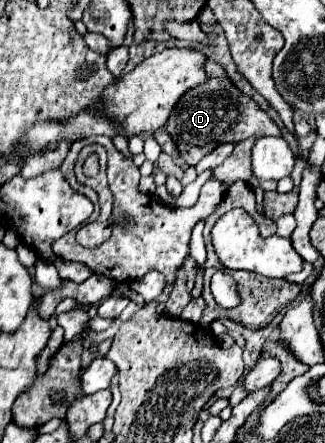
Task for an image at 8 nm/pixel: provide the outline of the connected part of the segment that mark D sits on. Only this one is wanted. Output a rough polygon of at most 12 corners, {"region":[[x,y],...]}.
{"region":[[209,61],[167,129],[189,165],[223,143],[281,135]]}

